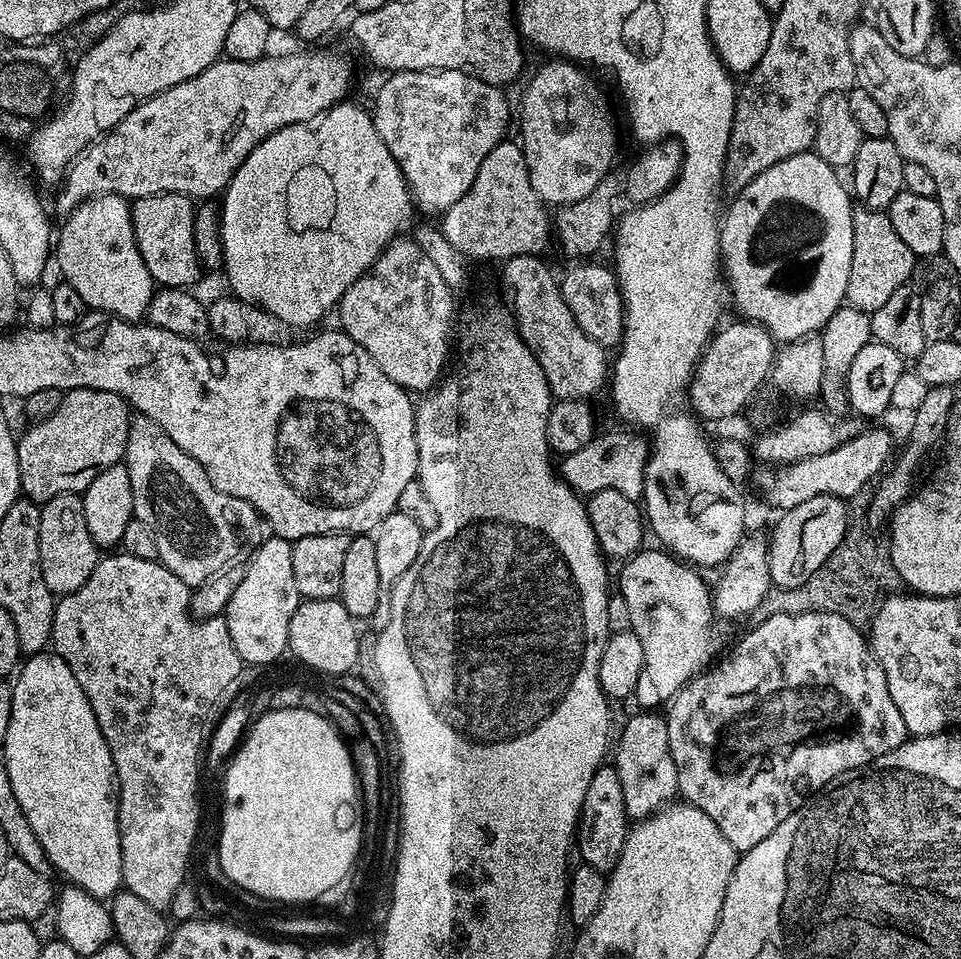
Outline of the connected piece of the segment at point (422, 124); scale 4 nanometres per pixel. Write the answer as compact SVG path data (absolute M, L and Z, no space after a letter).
M442 68L439 70L429 70L426 72L394 72L387 77L388 80L376 92L376 108L371 109L372 121L378 130L380 140L386 142L386 150L390 150L390 154L394 154L394 162L398 162L398 166L404 175L404 181L408 184L408 190L412 193L413 201L424 212L437 212L443 214L448 211L450 206L454 206L454 202L458 202L458 198L462 198L470 190L470 186L474 182L474 178L478 178L478 170L482 166L482 162L486 158L486 154L490 154L490 150L494 150L494 146L498 146L500 141L505 139L508 128L508 100L504 97L505 89L495 84L488 84L485 80L479 80L474 74L469 74L464 70L450 70Z

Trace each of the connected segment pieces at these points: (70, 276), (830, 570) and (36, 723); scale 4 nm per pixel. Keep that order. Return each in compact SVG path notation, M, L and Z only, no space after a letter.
M90 196L67 213L65 220L68 221L61 226L60 232L58 228L58 239L54 244L54 260L60 263L60 272L64 275L61 277L82 294L82 302L89 309L106 312L119 320L143 321L152 301L154 281L150 270L146 270L146 262L142 262L142 254L134 238L131 203L123 196Z
M853 523L849 527L838 550L834 550L828 561L813 576L807 577L802 586L797 588L773 586L766 594L763 607L768 608L767 611L771 614L795 616L807 612L829 612L846 618L851 624L867 625L882 597L885 594L895 593L899 589L896 587L901 587L902 581L885 545L883 548L870 533L864 532L865 525L861 524Z
M45 650L29 655L15 673L12 684L12 717L6 730L6 742L2 746L2 762L14 785L16 804L22 806L24 820L30 822L32 835L38 838L40 847L48 855L48 863L68 879L69 885L81 888L97 898L111 898L121 891L122 846L118 822L118 785L116 767L102 738L98 718L89 715L85 720L48 720L48 700L77 700L80 706L87 705L86 694L78 686L78 678L70 666L62 662L55 651Z

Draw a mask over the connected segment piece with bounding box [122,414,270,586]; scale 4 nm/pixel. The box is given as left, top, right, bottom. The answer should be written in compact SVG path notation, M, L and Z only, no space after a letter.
M136 414L131 417L122 463L130 474L135 519L150 526L154 542L158 542L160 563L165 564L174 574L178 574L178 578L182 578L182 582L189 586L208 583L223 570L230 558L243 555L249 545L252 548L259 547L267 539L270 529L260 512L245 499L219 492L210 482L206 470L202 470L200 462L190 458L190 454L178 447L170 438L170 434L166 434L166 430L162 430L162 426L158 426L158 422L148 416Z

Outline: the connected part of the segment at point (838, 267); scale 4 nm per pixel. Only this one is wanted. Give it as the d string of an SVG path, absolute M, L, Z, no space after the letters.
M815 151L794 154L770 166L770 170L762 170L754 182L739 189L735 193L736 201L723 213L720 263L731 303L736 303L741 312L739 315L745 321L760 324L776 342L817 335L845 303L846 282L850 282L850 258L854 254L854 200L840 176L841 173L822 162Z

